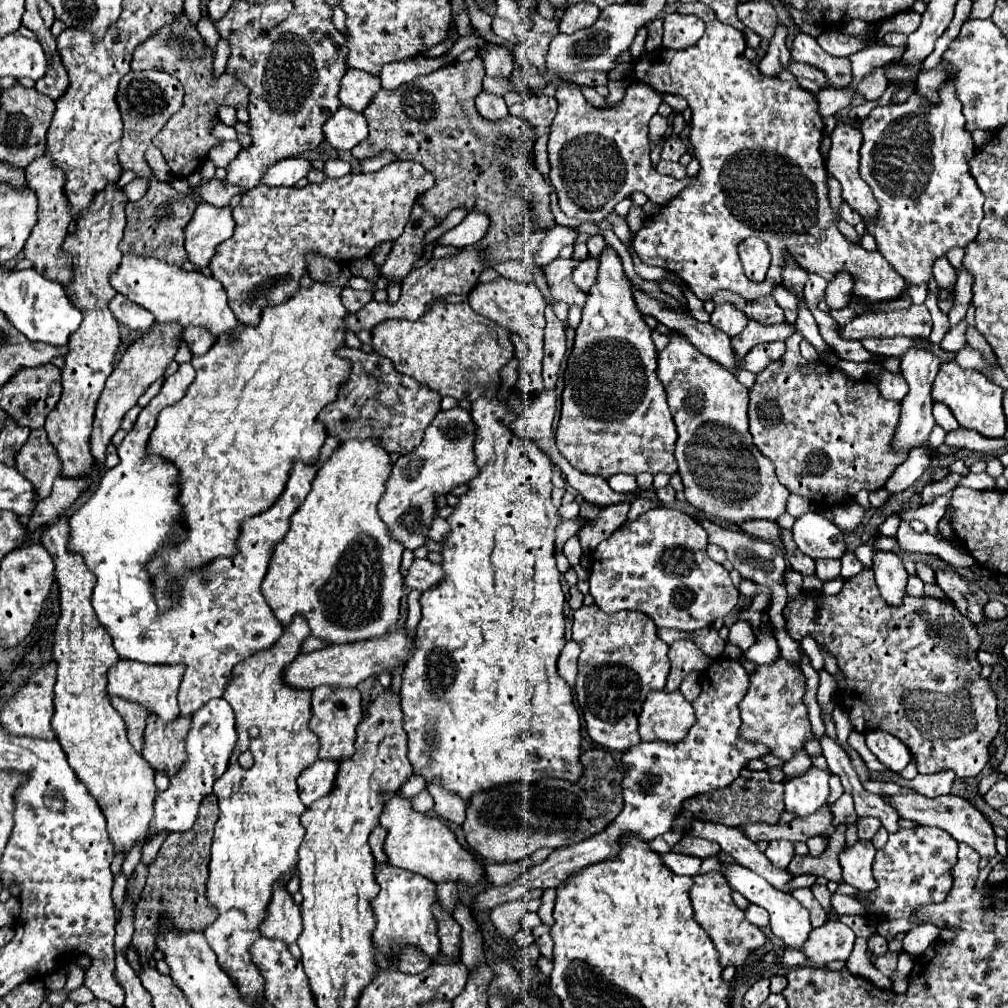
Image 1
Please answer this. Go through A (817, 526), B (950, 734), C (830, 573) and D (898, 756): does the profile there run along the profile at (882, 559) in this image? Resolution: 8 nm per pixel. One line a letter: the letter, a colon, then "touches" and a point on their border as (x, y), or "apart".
A: apart
B: touches (882, 595)
C: apart
D: apart

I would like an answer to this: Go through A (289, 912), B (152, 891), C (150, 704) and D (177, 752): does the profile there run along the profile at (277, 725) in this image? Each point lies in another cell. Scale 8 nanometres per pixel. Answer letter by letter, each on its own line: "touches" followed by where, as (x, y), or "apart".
A: touches (269, 903)
B: touches (208, 865)
C: apart
D: apart

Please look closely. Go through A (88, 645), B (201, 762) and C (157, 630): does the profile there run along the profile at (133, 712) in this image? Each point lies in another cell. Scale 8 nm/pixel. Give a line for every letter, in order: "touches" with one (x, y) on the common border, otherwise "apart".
A: touches (124, 726)
B: apart
C: apart

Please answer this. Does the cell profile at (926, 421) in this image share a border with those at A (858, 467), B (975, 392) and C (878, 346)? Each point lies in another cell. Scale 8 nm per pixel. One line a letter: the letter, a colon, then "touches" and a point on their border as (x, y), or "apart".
A: touches (896, 428)
B: touches (933, 381)
C: touches (907, 350)

